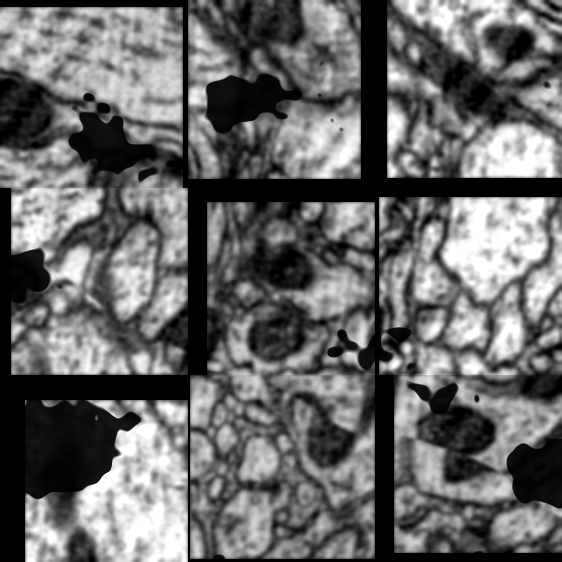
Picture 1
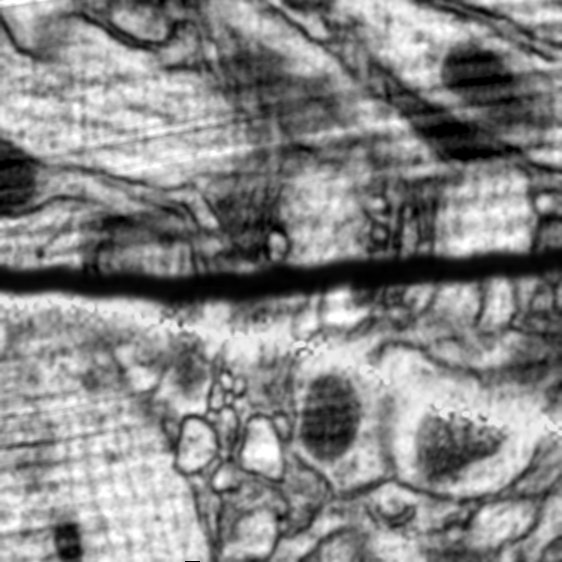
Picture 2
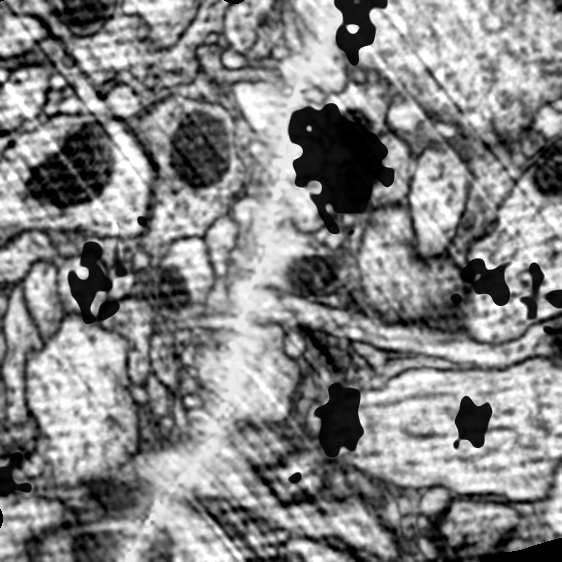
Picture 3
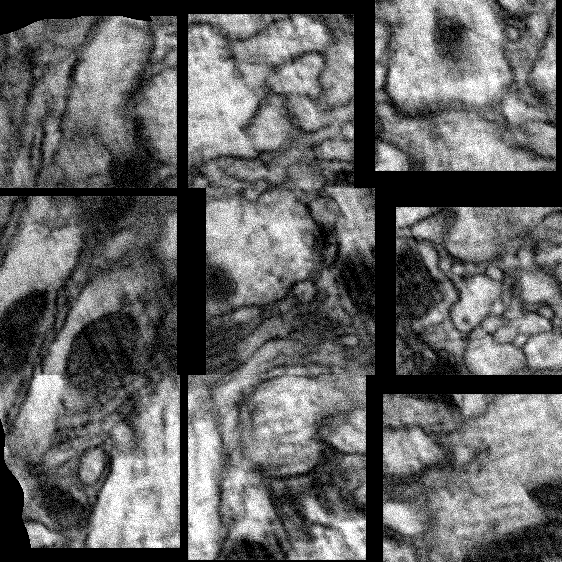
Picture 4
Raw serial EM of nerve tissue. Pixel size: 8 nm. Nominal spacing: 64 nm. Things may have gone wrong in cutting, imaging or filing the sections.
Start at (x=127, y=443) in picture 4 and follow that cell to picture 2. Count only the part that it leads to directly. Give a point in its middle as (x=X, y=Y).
(x=174, y=52)

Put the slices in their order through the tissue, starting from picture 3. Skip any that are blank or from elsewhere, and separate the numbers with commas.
3, 2, 1, 4

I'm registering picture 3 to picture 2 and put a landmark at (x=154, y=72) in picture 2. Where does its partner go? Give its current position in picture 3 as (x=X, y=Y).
(x=455, y=474)

